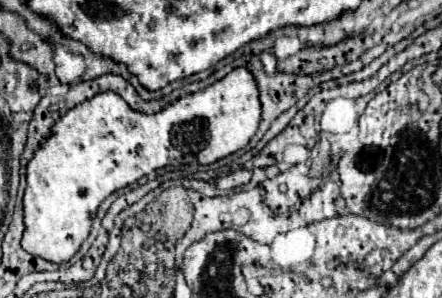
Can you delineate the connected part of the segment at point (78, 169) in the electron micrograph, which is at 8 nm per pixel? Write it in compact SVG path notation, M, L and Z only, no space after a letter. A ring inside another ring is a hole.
M246 67L234 69L224 79L212 83L210 87L198 93L176 99L172 105L164 107L158 113L134 111L114 91L98 93L92 99L76 105L52 127L50 137L38 147L34 159L28 163L28 177L26 177L28 187L24 191L24 225L26 225L22 237L24 251L52 263L70 261L78 253L80 245L86 241L92 227L92 219L96 217L100 203L108 195L112 195L122 187L128 187L130 183L136 183L154 169L166 165L190 163L192 159L198 159L198 163L208 165L246 147L250 137L258 129L260 113L262 107L260 107L256 77ZM204 125L208 125L206 127L208 135L196 139L194 137L196 129L204 129Z

